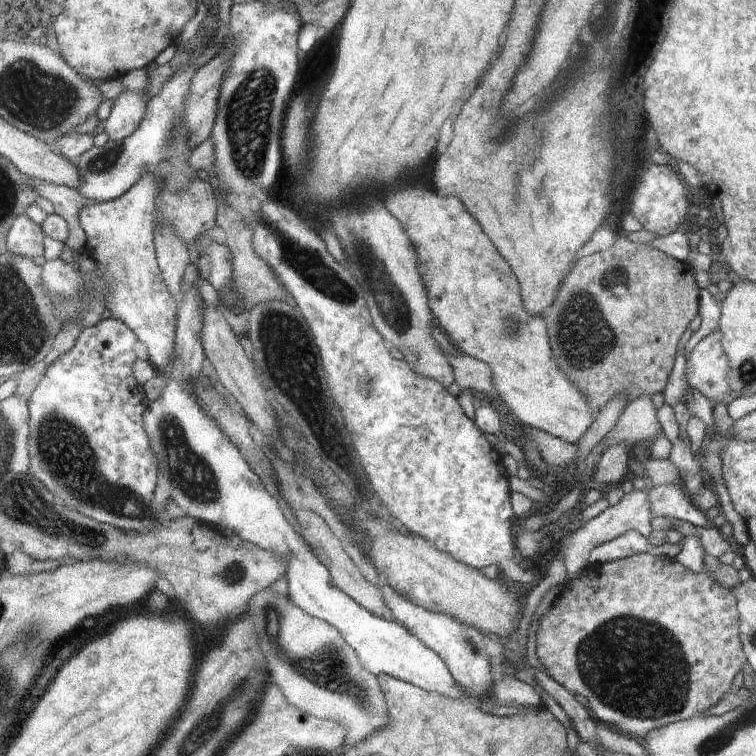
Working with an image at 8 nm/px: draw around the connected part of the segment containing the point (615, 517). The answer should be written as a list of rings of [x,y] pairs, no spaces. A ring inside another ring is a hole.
[[[649,489],[644,491],[631,491],[624,496],[614,506],[606,507],[598,516],[584,521],[580,528],[575,531],[562,535],[560,544],[557,546],[557,556],[561,557],[565,564],[568,580],[574,580],[586,570],[589,564],[589,556],[593,548],[614,540],[616,537],[622,536],[630,529],[637,530],[644,538],[648,538],[651,533],[650,521],[652,519],[650,505],[648,504]]]

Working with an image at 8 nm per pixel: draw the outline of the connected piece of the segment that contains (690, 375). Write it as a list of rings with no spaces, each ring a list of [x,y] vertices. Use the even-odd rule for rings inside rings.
[[[720,330],[711,333],[694,346],[686,359],[685,374],[689,386],[706,396],[713,408],[720,403],[728,406],[737,398],[729,385],[731,365],[722,340]]]

